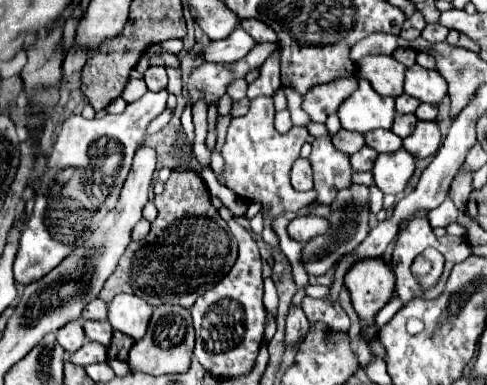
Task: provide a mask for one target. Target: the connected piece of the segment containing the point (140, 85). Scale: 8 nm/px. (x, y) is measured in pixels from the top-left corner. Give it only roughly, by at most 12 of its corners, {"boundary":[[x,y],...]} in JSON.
{"boundary":[[141,78],[125,86],[121,98],[127,102],[139,100],[147,92],[147,84]]}

